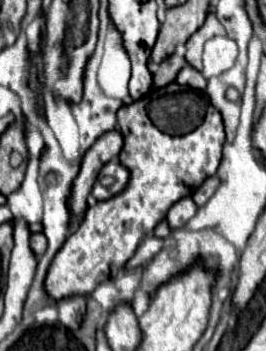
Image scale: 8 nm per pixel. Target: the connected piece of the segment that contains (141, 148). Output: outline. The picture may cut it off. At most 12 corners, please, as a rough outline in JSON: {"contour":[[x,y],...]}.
{"contour":[[192,92],[192,130],[118,110],[124,192],[88,206],[44,278],[90,296],[218,170],[224,126]]}

